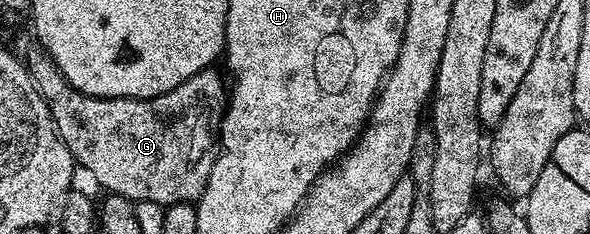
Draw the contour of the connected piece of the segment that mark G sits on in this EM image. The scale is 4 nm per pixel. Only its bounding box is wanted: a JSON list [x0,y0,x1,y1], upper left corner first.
[26,49,228,208]

